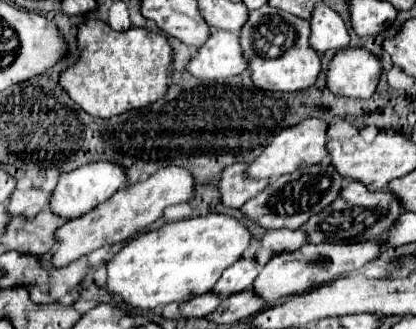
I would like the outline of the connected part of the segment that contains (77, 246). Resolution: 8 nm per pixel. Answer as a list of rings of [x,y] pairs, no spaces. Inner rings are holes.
[[[181,167],[159,169],[147,181],[119,189],[109,201],[97,205],[93,211],[77,217],[77,219],[63,223],[55,231],[57,251],[53,251],[53,255],[51,255],[51,263],[55,267],[65,267],[71,261],[77,261],[79,257],[83,257],[99,247],[127,241],[129,237],[133,237],[147,225],[151,225],[163,213],[165,207],[189,201],[193,197],[193,191],[195,191],[195,181],[193,181],[191,173]]]

